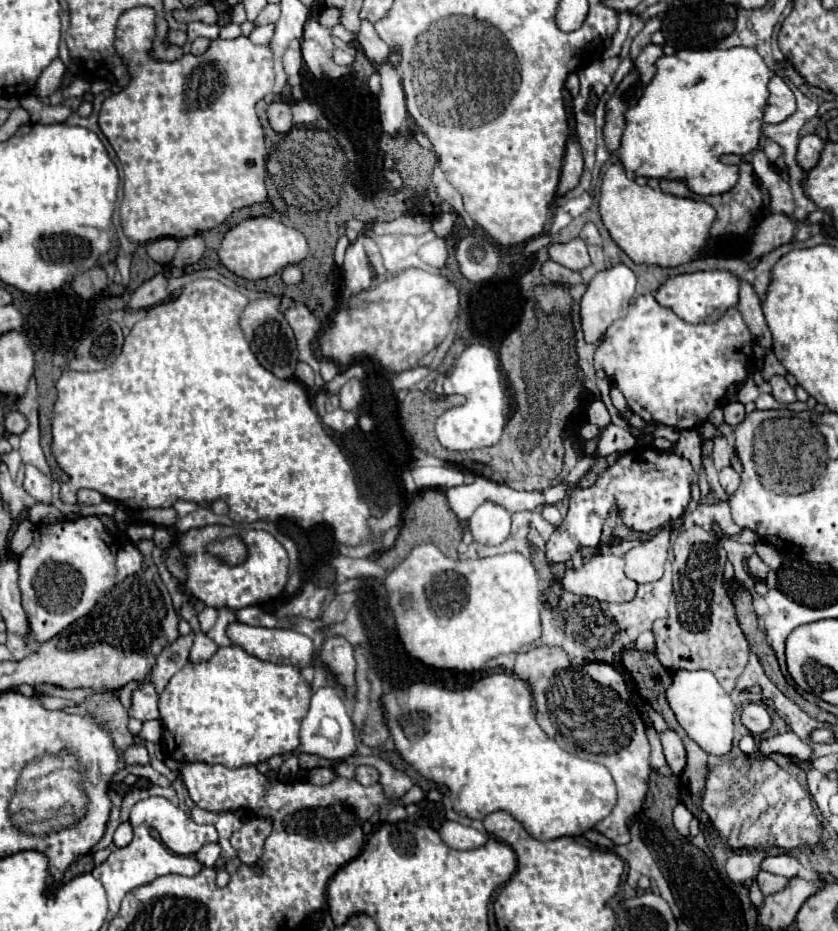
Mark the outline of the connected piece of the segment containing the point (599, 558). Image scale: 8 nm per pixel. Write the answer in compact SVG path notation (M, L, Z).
M595 554L581 568L565 572L563 588L573 594L597 598L599 602L631 602L637 592L637 582L629 580L623 568L623 558Z

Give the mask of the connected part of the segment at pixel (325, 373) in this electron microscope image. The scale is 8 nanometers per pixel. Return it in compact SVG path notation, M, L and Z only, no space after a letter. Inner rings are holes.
M321 358L321 376L323 376L323 380L331 380L337 372L339 372L339 366L333 360Z

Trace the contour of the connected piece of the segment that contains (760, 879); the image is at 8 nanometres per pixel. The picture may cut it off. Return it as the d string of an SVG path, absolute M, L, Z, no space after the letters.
M761 870L759 876L757 876L757 884L759 884L759 888L763 890L763 894L769 896L769 894L775 894L775 892L783 890L783 888L787 886L787 878Z

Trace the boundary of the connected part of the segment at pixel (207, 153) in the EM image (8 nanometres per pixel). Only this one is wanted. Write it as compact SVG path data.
M139 6L139 8L131 8L127 12L123 12L119 16L117 22L117 32L115 32L115 50L121 56L121 60L125 62L131 82L119 92L109 96L99 112L99 126L101 132L107 136L109 144L113 146L113 150L117 152L121 164L123 164L123 172L125 172L125 198L121 204L121 226L125 236L131 242L147 242L147 240L157 240L163 236L169 238L187 238L193 236L199 230L209 230L219 226L221 222L225 222L233 210L239 210L243 206L251 206L251 204L267 204L269 196L267 196L267 188L265 188L265 162L267 162L267 150L265 150L265 142L263 142L263 130L259 124L259 118L255 114L255 104L257 100L265 98L265 94L269 94L273 90L273 82L275 82L275 72L273 72L273 58L271 58L271 48L267 44L253 44L247 36L239 36L233 40L223 40L223 38L215 38L207 52L201 56L193 56L193 54L183 54L179 60L173 62L165 62L165 60L157 60L151 56L151 48L153 48L153 40L155 40L155 10L147 8L147 6Z

